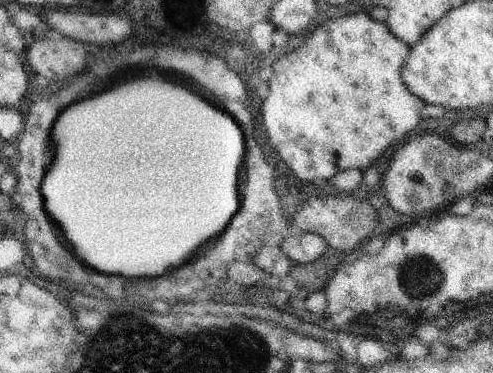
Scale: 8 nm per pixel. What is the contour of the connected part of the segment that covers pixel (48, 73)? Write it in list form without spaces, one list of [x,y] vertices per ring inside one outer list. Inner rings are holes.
[[[65,36],[60,39],[32,39],[25,47],[26,63],[39,78],[63,81],[85,67],[85,49],[83,42]]]

